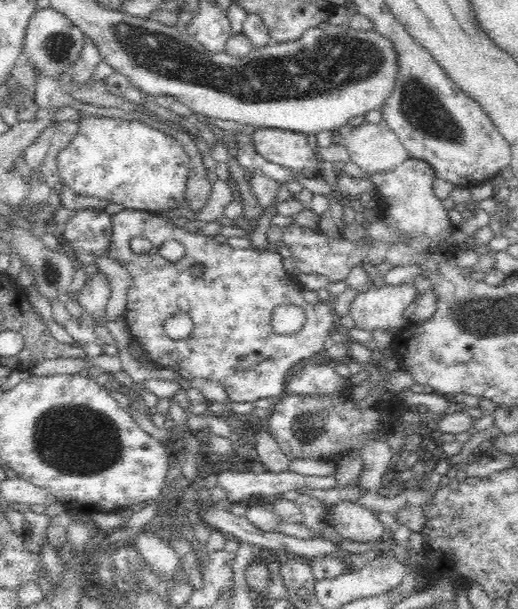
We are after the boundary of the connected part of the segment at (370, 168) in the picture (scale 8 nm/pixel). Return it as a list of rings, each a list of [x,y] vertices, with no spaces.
[[[365,122],[356,126],[341,141],[350,161],[367,176],[387,172],[409,159],[409,154],[398,136],[387,124]]]

